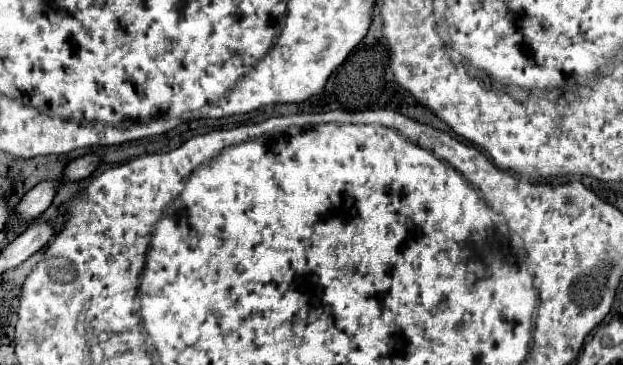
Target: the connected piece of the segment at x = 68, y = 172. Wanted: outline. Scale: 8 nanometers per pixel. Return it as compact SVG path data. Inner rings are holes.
M85 154L73 162L69 162L63 170L63 180L65 182L75 182L75 180L83 180L87 178L99 164L99 156L97 154Z

